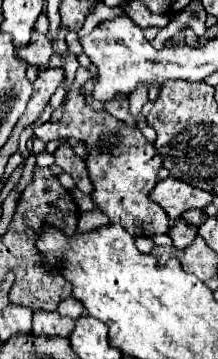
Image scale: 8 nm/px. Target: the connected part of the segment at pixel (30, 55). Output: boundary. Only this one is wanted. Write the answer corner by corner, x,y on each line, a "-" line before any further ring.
33,32
31,42
29,42
25,48
17,50
17,54
19,54
29,66
41,68
43,64
49,62
49,58
51,58
51,54
53,54
53,48
51,48
51,42
49,42
49,38
47,38
45,34

